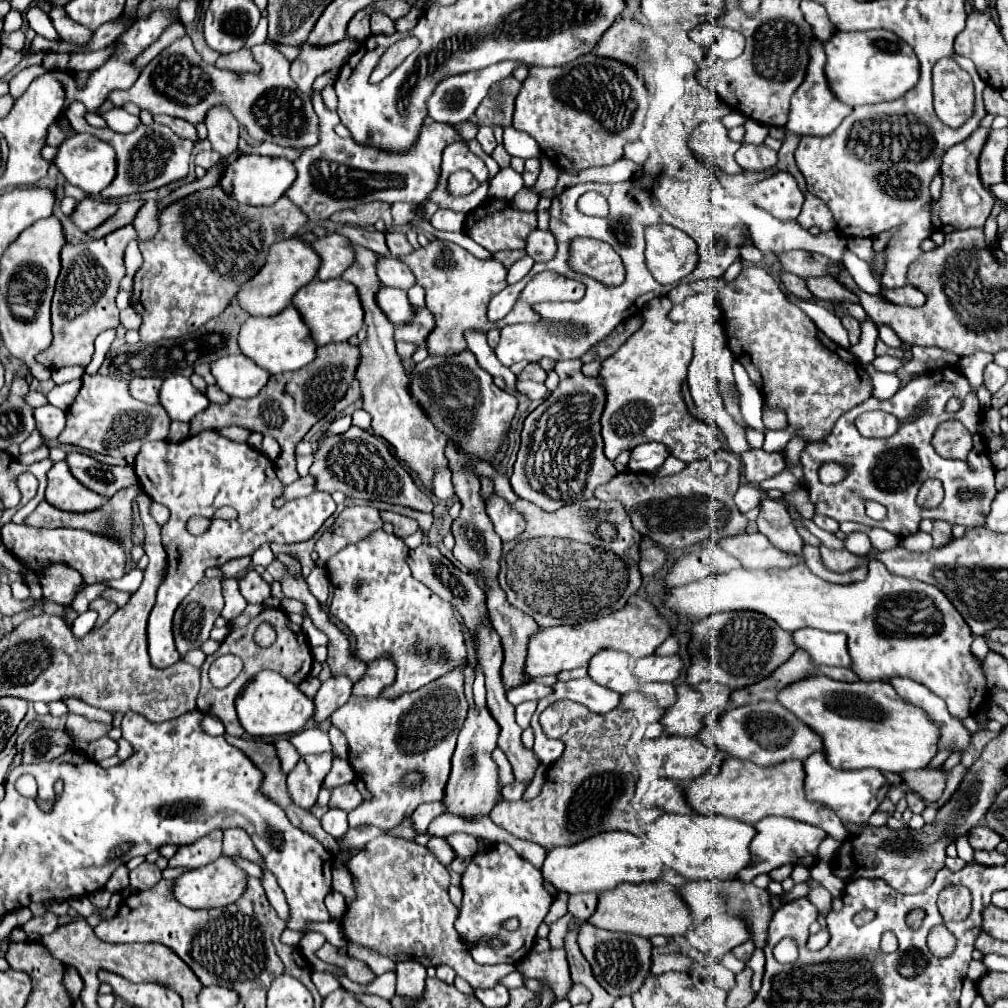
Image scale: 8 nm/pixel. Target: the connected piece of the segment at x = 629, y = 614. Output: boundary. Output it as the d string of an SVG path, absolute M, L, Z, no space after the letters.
M631 596L627 604L611 612L609 616L581 622L575 626L555 626L555 628L539 628L535 636L529 640L527 648L527 660L525 660L525 674L529 678L545 676L545 674L559 674L563 670L573 670L579 666L587 666L587 660L599 652L599 650L619 650L629 652L633 658L649 656L655 652L655 648L669 638L669 624L659 616L659 612L643 600L641 596Z

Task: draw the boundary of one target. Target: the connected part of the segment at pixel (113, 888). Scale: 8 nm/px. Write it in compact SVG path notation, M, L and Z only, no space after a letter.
M121 866L119 870L115 870L105 888L107 888L111 894L117 894L117 892L127 890L127 888L129 888L129 870L127 870L125 866Z

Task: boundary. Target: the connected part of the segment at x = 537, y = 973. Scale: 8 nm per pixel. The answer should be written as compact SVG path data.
M547 950L545 954L535 954L529 952L521 962L515 964L516 970L524 977L549 980L555 998L565 998L569 988L571 988L571 978L569 978L569 968L565 960L565 950Z

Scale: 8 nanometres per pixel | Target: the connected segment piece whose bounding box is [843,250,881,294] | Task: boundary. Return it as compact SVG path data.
M845 250L843 252L843 264L845 268L851 272L851 276L855 278L855 282L865 290L865 292L871 292L871 294L881 294L879 292L879 282L871 276L871 270L867 266L867 262L859 260L851 250Z

